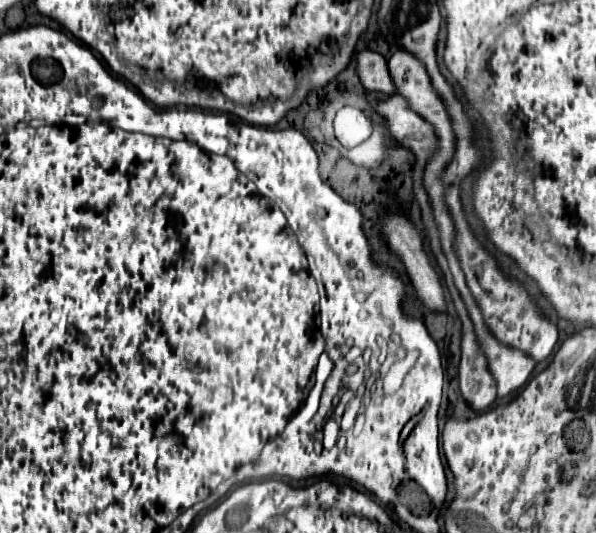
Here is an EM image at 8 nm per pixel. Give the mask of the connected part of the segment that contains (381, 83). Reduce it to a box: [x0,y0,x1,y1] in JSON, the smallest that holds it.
[357,51,393,95]

